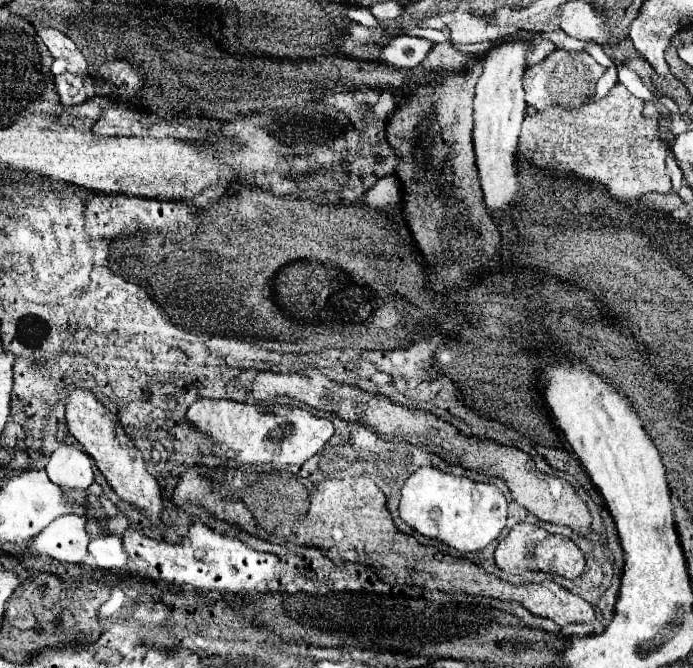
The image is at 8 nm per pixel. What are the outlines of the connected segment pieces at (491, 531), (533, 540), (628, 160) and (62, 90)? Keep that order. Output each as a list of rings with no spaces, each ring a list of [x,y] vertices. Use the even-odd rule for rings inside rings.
[[[423,466],[405,480],[399,514],[419,534],[439,538],[463,554],[483,550],[501,534],[507,520],[507,510],[503,510],[503,498],[497,486],[473,482],[471,478],[455,476],[433,466]]]
[[[529,522],[515,524],[511,532],[497,544],[495,562],[501,570],[513,576],[523,574],[525,570],[543,570],[543,572],[561,574],[565,578],[577,578],[585,570],[585,556],[571,538],[561,534],[551,534]]]
[[[615,84],[599,102],[581,104],[579,108],[549,106],[533,116],[527,114],[515,156],[523,156],[539,170],[545,168],[569,188],[573,180],[601,184],[611,198],[621,202],[639,200],[641,194],[649,192],[667,193],[672,183],[665,172],[667,152],[659,138],[659,118],[643,118],[643,108],[643,100],[630,94],[623,84]]]
[[[63,72],[55,76],[55,84],[57,84],[59,102],[63,102],[65,106],[85,102],[85,84],[81,82],[79,76],[73,76],[71,72]]]

